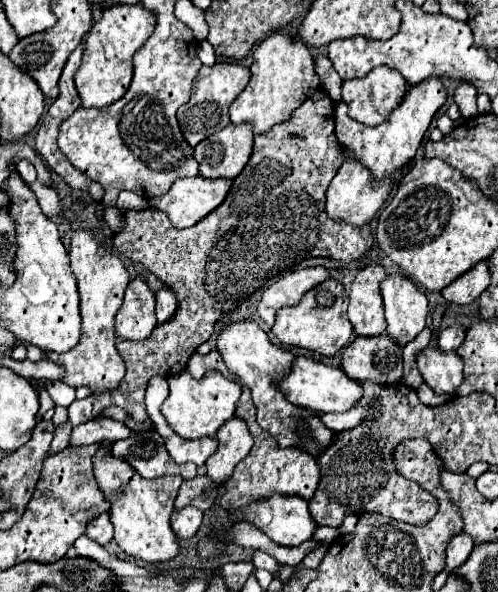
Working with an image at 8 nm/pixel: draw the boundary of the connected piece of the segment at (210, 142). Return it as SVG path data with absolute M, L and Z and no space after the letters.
M228 124L220 132L208 136L194 148L200 176L208 180L236 178L246 166L252 150L250 126Z

